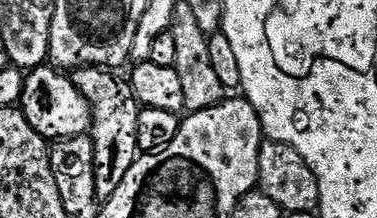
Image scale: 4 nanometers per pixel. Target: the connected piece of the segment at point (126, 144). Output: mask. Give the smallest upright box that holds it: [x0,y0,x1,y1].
[70,66,142,202]

